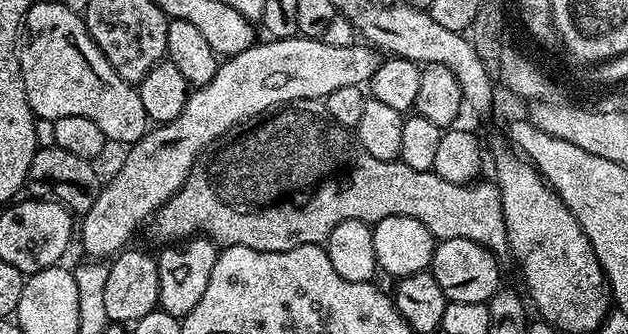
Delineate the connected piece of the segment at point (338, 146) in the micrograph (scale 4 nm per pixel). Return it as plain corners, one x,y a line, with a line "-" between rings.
323,100
319,101
291,101
285,105
277,105
275,109
263,114
259,119
245,124
239,131
233,132
227,139
221,140
211,151
205,152
197,161
186,183
167,203
160,208
151,222
150,228
156,232
156,237
160,243
175,243
187,238
203,234
211,237
217,246
227,247
230,245
241,245
242,247
254,247
254,251
290,251
299,245
320,245
327,242
330,231
338,227
338,223
346,223
346,219
358,219
375,223
386,219
390,215
406,215
410,219
418,219
426,231
430,231
433,237
445,241
446,239
474,239
482,247
486,247
491,253
497,255
507,254
508,236
506,235
506,223
502,213
502,199
500,198
500,188
491,180
477,180
475,183
459,185
458,183
446,183
435,171
414,171
414,167
406,167
406,163
399,161
383,161
374,159
370,151
366,151
356,140
351,128
330,123
328,109

